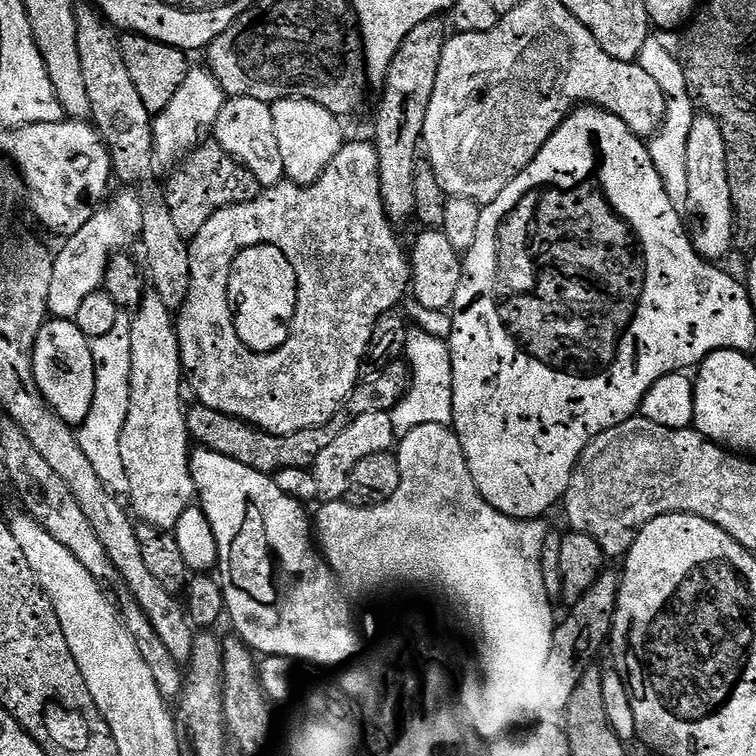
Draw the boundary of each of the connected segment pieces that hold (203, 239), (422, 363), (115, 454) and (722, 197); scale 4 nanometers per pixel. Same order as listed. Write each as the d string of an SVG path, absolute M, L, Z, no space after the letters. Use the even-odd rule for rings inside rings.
M364 140L345 142L338 154L326 166L324 173L319 176L313 184L293 184L291 182L281 182L272 188L265 188L252 201L244 201L241 204L226 205L225 208L217 210L202 227L196 237L188 246L190 254L190 290L186 294L186 302L175 313L176 333L178 334L178 346L180 347L180 365L186 373L187 383L192 383L192 388L196 391L195 399L201 404L210 406L210 410L218 410L222 414L230 414L239 420L245 420L247 424L253 424L256 428L266 430L270 434L294 434L294 430L310 430L322 426L331 416L345 407L348 396L361 379L362 371L360 367L365 367L366 357L372 346L372 335L376 320L382 318L382 314L393 311L397 307L396 303L410 292L412 282L412 265L409 253L406 248L400 245L400 240L396 237L393 221L388 215L387 208L384 207L382 190L380 189L380 167L378 166L378 154L375 143ZM256 244L272 244L285 252L286 258L294 266L297 275L297 282L301 289L312 288L312 308L300 306L293 316L291 332L286 338L285 344L274 350L272 353L255 353L242 344L238 334L235 332L235 322L233 320L232 303L228 298L228 283L230 282L231 263L235 256L248 247Z
M409 331L406 363L412 370L412 383L408 386L407 394L391 411L392 425L395 426L397 433L403 434L418 426L431 424L451 425L452 363L447 339L440 337L439 340L432 332Z
M122 314L114 322L102 338L91 341L92 357L94 358L94 402L90 414L79 425L80 445L94 466L98 478L111 492L124 494L128 491L126 470L122 466L122 426L126 422L126 414L130 408L130 326L132 317Z
M698 114L694 118L694 126L690 126L690 138L686 142L686 174L690 177L690 212L696 215L696 220L700 223L696 232L694 228L694 243L704 259L719 261L719 256L733 251L734 221L726 138L722 136L720 123L713 116Z

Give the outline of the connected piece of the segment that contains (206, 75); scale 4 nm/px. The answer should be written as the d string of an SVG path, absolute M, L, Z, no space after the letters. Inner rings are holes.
M189 67L186 82L182 82L182 86L178 86L178 94L170 98L170 106L166 106L166 110L155 113L152 122L152 137L157 161L161 165L171 164L171 166L182 161L201 143L203 132L207 128L209 131L215 125L225 99L222 86L213 78L207 67Z

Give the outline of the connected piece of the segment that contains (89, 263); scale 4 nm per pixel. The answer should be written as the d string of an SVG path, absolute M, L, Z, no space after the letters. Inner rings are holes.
M120 190L112 205L101 207L78 230L78 234L67 237L54 256L54 275L50 281L50 302L48 311L58 320L75 320L78 310L87 295L104 288L104 275L108 269L108 258L115 252L127 249L128 236L139 237L142 210L141 197L136 197L132 190Z

